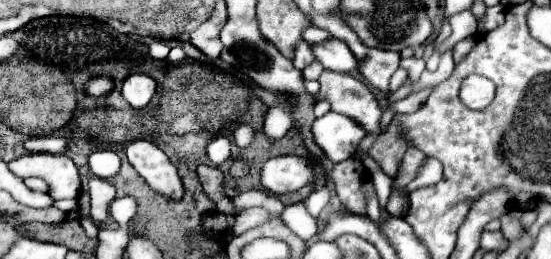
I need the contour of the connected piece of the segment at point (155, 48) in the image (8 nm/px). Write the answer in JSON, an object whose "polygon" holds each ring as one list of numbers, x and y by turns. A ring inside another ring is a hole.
{"polygon":[[158,41,149,45,149,56,155,60,163,60,167,57,171,48,166,42]]}

